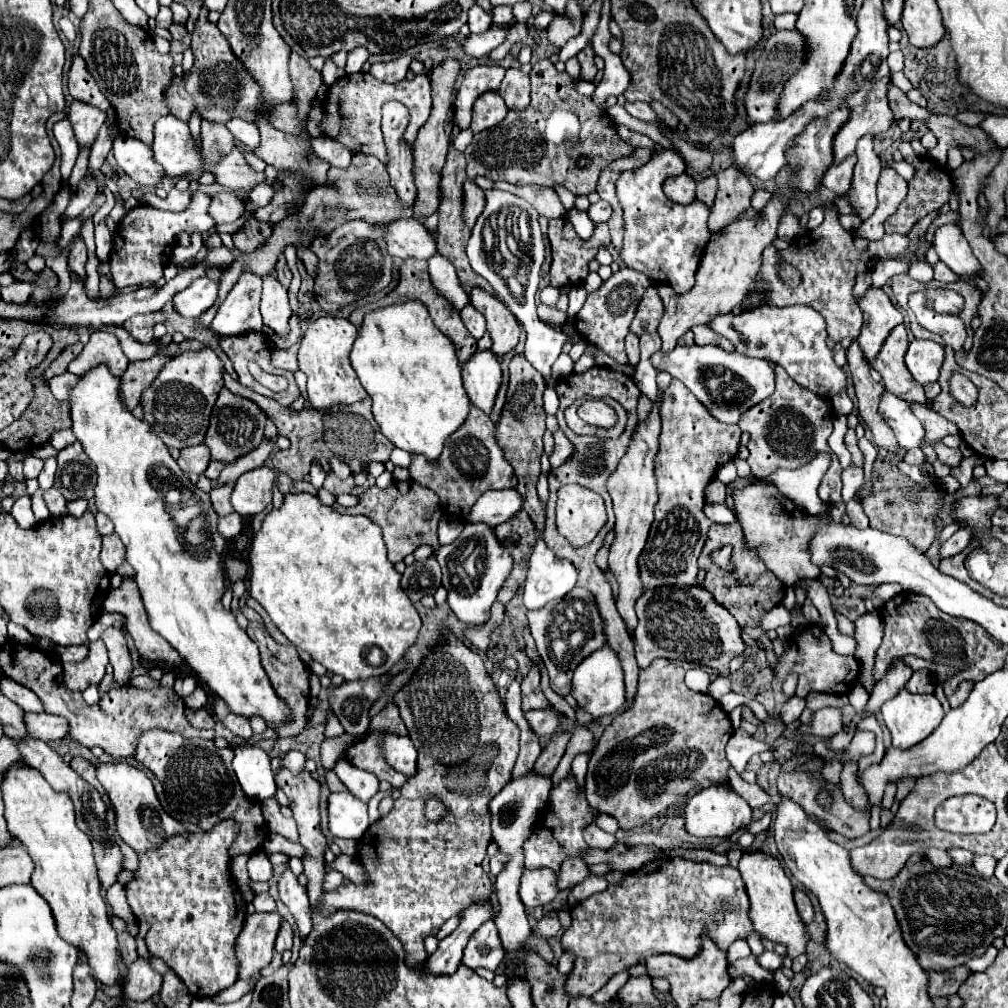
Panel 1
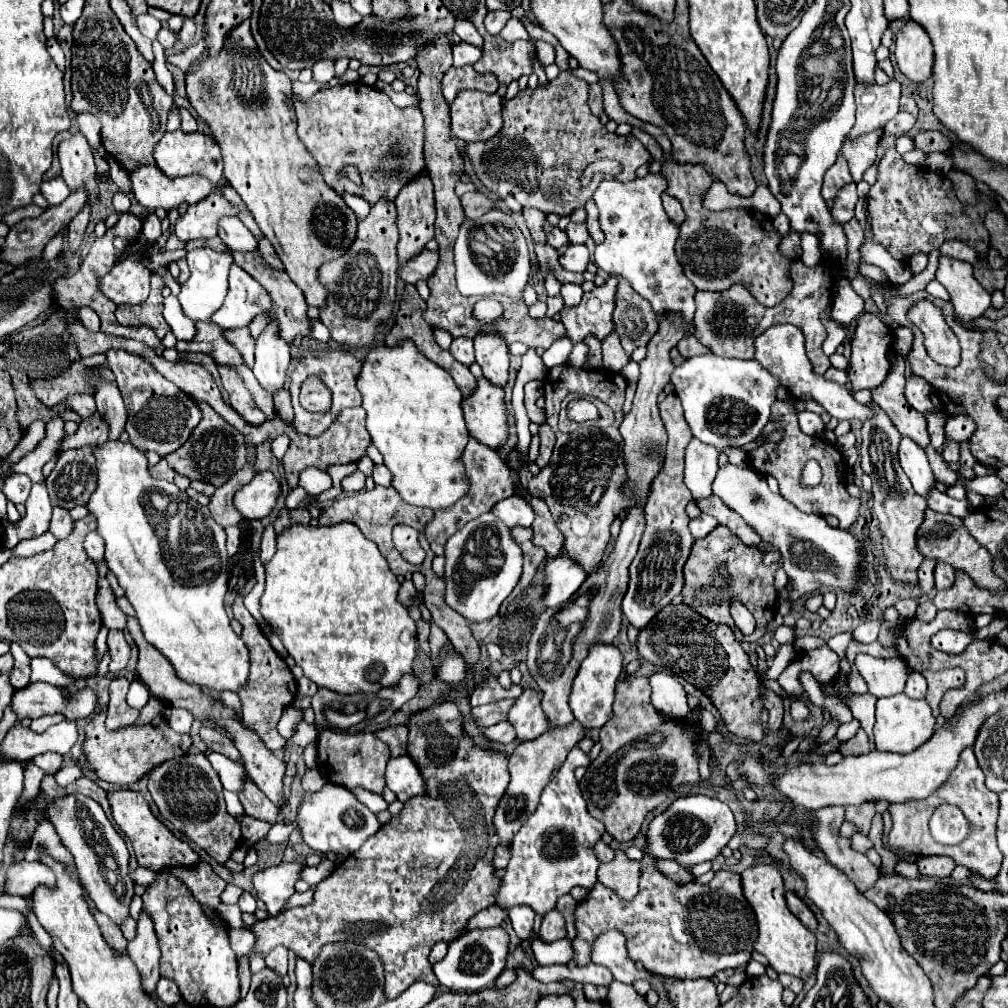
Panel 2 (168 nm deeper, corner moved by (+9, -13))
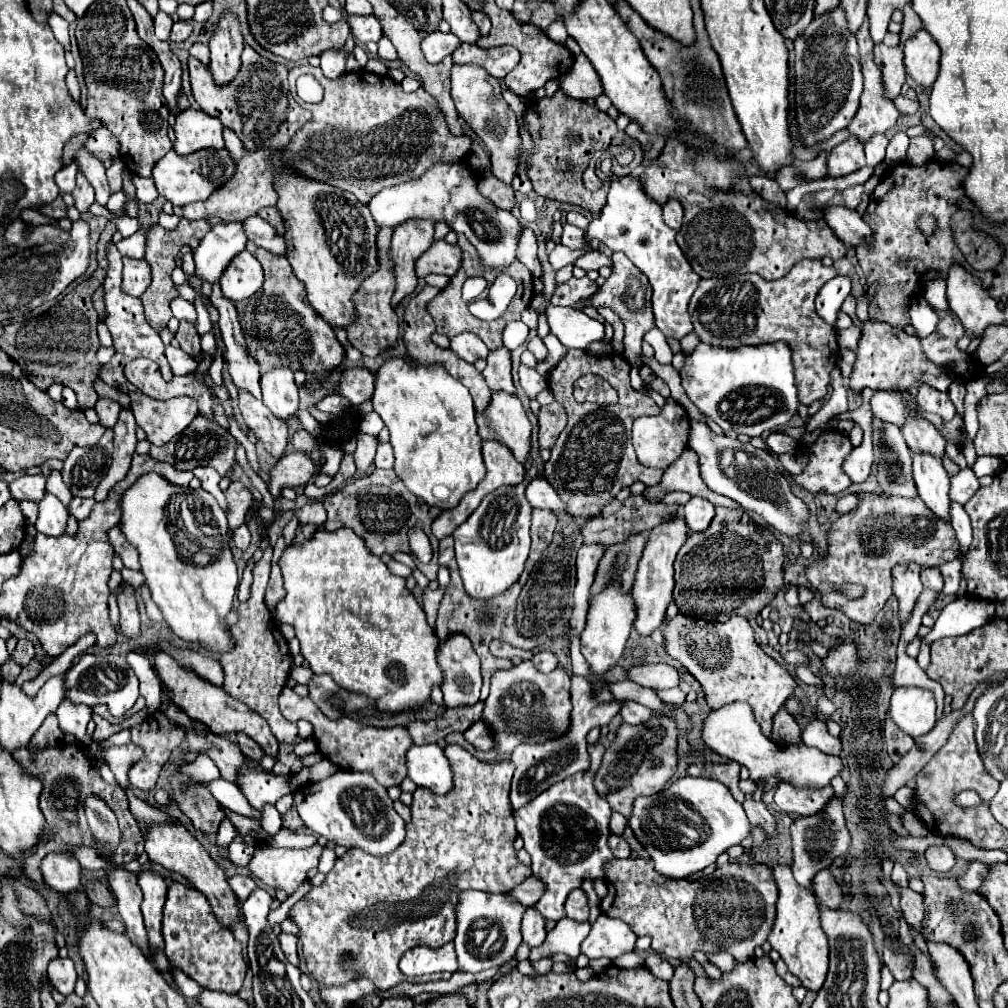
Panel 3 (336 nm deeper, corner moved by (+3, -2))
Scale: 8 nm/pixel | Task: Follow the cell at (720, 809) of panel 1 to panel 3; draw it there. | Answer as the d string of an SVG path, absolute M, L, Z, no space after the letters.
M682 777L660 793L634 801L628 827L642 843L658 873L686 879L716 863L718 855L732 845L740 845L750 835L750 823L742 805L730 795L726 785L708 777Z

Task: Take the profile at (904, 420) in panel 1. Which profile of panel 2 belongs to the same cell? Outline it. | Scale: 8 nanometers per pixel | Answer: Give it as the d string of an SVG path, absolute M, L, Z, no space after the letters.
M902 436L900 446L898 446L898 460L900 460L902 470L910 478L914 490L924 496L934 486L934 480L936 480L930 470L924 450L908 436Z

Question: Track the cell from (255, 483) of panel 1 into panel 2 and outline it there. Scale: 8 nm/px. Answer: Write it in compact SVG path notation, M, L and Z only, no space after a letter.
M258 472L252 482L242 486L234 496L234 506L244 520L266 518L280 494L280 484L272 472Z

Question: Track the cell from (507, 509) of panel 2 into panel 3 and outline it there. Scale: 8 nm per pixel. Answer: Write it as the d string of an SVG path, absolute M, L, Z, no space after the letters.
M534 477L534 481L530 481L530 485L526 487L526 497L532 503L532 507L548 509L554 513L558 513L558 511L566 513L566 505L558 497L556 489L544 477Z

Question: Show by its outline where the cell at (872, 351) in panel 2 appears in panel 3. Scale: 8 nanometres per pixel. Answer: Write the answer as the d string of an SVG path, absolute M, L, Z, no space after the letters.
M866 321L862 325L858 361L850 375L850 389L854 393L862 393L864 387L870 387L872 391L908 391L916 383L926 383L938 391L948 391L952 381L942 367L926 357L918 337L906 335L902 329L894 329L886 323Z

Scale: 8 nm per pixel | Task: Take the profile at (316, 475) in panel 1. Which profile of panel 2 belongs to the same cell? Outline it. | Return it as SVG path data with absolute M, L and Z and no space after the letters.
M304 468L304 472L300 474L300 486L312 494L312 496L318 496L322 494L324 490L328 490L332 486L332 480L326 472L322 472L320 468Z

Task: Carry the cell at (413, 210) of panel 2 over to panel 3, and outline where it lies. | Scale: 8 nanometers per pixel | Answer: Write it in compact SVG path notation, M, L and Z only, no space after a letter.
M406 221L406 225L398 225L398 229L394 229L390 243L390 259L394 263L396 277L392 307L396 307L406 295L416 289L418 277L414 273L414 263L432 245L432 237L432 221Z

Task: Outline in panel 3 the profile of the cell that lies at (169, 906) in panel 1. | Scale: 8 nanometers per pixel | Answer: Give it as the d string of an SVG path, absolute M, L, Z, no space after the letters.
M172 883L164 905L162 919L164 949L174 967L198 981L204 989L238 993L246 975L246 963L242 961L242 945L228 929L222 929L202 893L180 883Z

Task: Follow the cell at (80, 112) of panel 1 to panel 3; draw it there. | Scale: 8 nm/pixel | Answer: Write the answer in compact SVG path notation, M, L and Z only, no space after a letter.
M80 149L76 151L74 155L76 163L78 163L78 169L88 177L88 181L92 183L94 191L96 191L96 201L106 207L108 199L110 199L110 187L108 187L108 181L106 181L106 169L102 165L100 159L96 159L94 155L90 155L86 149Z

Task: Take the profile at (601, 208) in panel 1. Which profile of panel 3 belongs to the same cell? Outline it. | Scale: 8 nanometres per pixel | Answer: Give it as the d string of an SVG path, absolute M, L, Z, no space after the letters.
M568 211L568 213L566 213L566 221L568 221L570 225L580 227L580 229L586 229L588 223L590 223L590 219L588 219L584 213L580 213L580 211Z

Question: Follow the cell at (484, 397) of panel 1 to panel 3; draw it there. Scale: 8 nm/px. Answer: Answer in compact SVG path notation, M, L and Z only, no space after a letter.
M496 393L486 413L476 415L478 433L484 441L504 443L524 465L530 459L532 425L516 395Z

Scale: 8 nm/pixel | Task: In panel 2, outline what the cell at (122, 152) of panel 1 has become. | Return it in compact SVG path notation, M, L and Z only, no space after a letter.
M136 166L130 172L132 194L144 208L172 210L182 202L196 204L206 198L216 186L202 176L184 176L168 180L156 166Z

